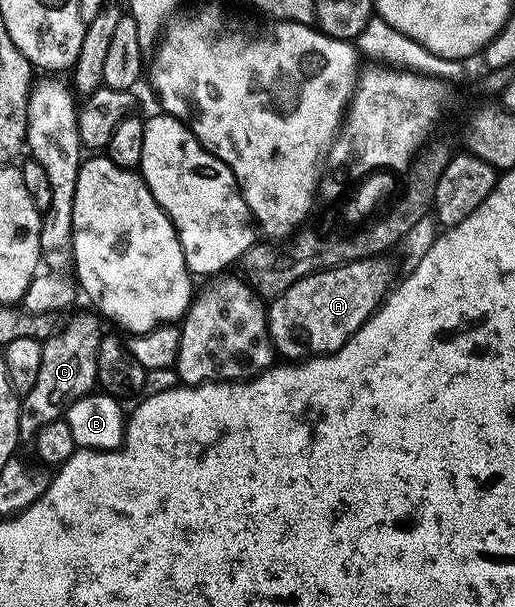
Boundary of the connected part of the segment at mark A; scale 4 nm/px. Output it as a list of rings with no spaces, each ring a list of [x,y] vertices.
[[[387,255],[366,257],[363,261],[345,263],[332,269],[322,269],[297,279],[297,283],[293,283],[293,287],[289,287],[281,297],[274,298],[270,302],[267,310],[267,326],[276,350],[282,356],[284,353],[287,356],[284,358],[287,359],[322,357],[325,353],[337,351],[383,304],[393,282],[396,280],[391,259]]]

